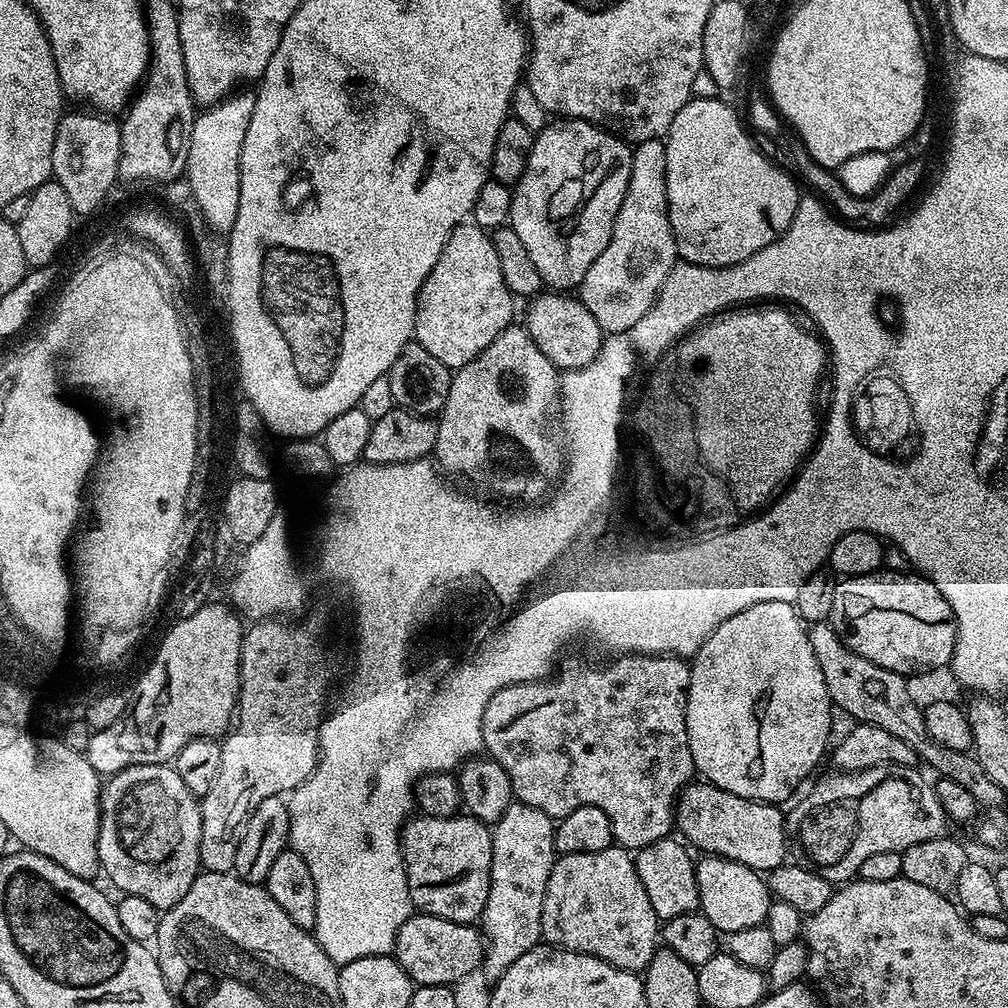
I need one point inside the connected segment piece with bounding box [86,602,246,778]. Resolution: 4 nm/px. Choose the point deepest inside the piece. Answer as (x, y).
(192, 693)

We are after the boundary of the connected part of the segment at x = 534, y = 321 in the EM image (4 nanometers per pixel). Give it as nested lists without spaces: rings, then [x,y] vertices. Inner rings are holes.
[[[544,290],[540,295],[527,301],[528,313],[522,319],[534,344],[557,370],[585,368],[594,362],[604,344],[605,332],[594,322],[594,314],[586,310],[586,306],[575,295],[561,294],[556,290]]]

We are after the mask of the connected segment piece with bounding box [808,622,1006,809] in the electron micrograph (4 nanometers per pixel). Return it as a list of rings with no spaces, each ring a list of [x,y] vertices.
[[[831,623],[814,624],[808,628],[810,646],[814,646],[814,658],[822,666],[822,678],[826,678],[828,696],[833,705],[852,716],[857,723],[872,724],[886,730],[896,738],[902,738],[911,746],[913,755],[934,768],[941,777],[958,782],[974,794],[977,805],[984,808],[1000,808],[1006,800],[1006,793],[982,770],[971,751],[947,750],[927,733],[923,709],[918,708],[908,695],[906,678],[899,672],[891,672],[882,666],[874,666],[862,654],[854,654],[838,638]]]

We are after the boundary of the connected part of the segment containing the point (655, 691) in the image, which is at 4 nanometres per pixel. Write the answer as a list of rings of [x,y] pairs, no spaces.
[[[620,654],[609,664],[587,664],[584,660],[568,660],[564,665],[559,665],[555,673],[556,680],[545,678],[536,680],[533,684],[511,684],[494,698],[486,706],[486,714],[482,714],[482,738],[484,739],[484,752],[491,759],[497,760],[506,770],[510,778],[512,795],[517,801],[526,806],[534,806],[534,810],[542,810],[542,814],[552,817],[559,822],[566,814],[578,810],[578,806],[598,806],[606,818],[610,818],[613,841],[619,847],[629,850],[639,850],[650,846],[654,842],[665,839],[668,831],[674,828],[674,813],[676,802],[684,787],[693,783],[696,767],[690,754],[690,742],[686,738],[686,698],[690,686],[690,674],[692,673],[689,661],[678,656],[646,656],[643,654]]]

